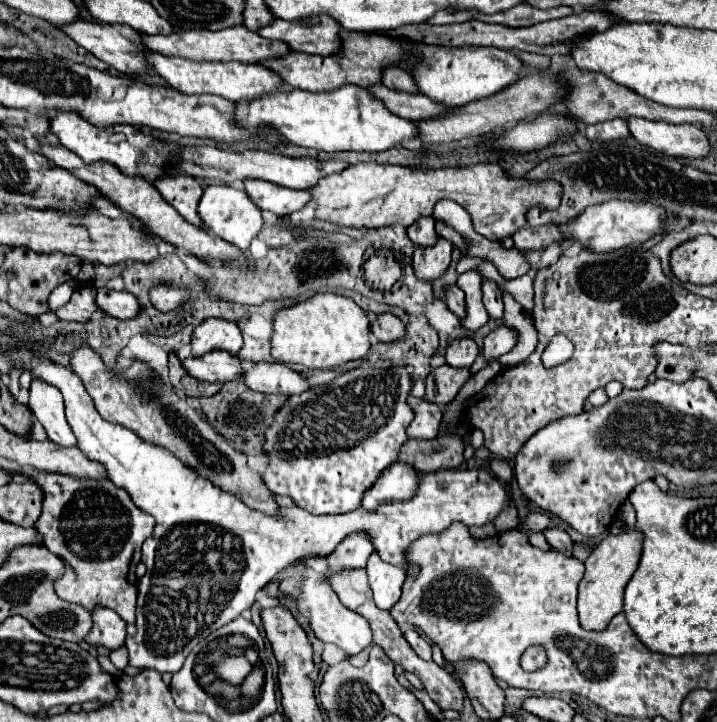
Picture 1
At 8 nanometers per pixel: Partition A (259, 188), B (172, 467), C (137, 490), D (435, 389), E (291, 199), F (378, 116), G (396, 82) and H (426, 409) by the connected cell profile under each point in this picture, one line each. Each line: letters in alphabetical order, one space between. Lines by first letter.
A E
B C
D
F
G
H

